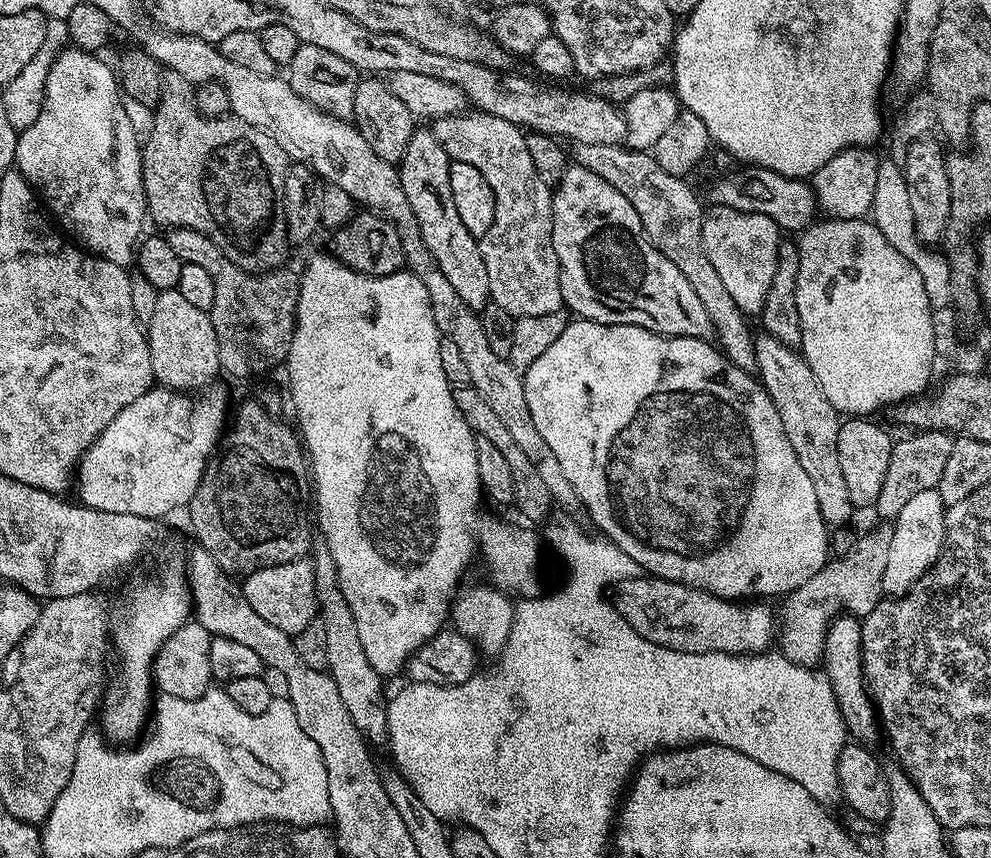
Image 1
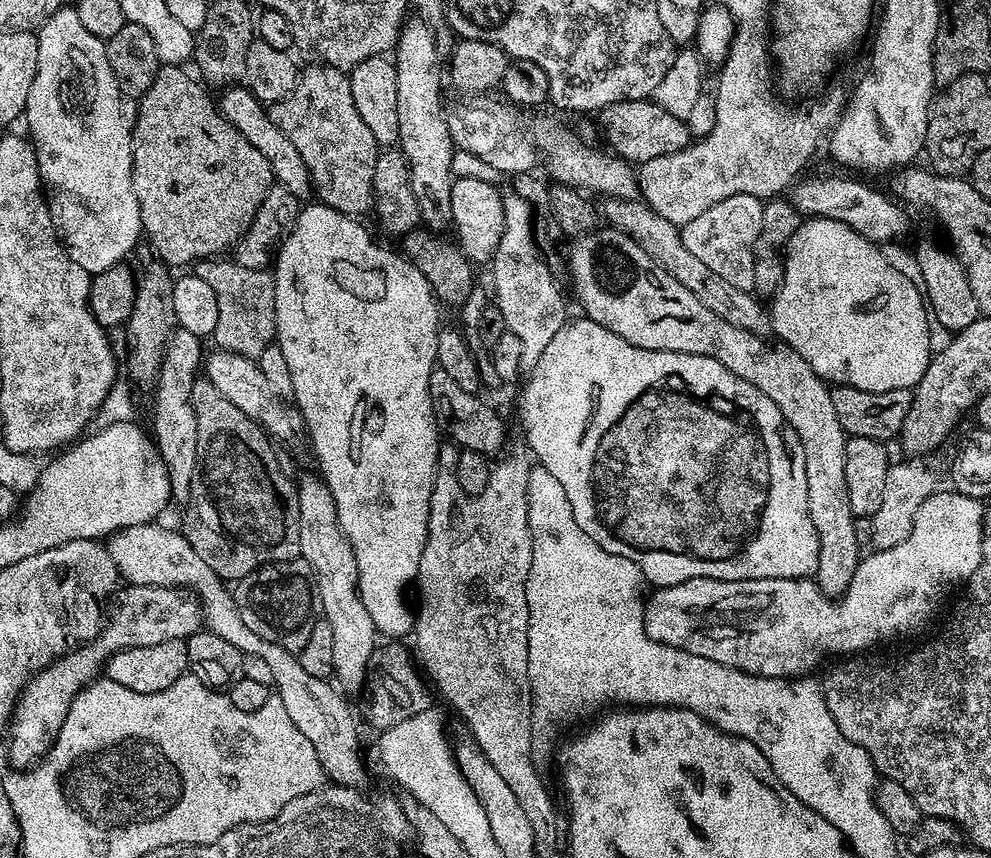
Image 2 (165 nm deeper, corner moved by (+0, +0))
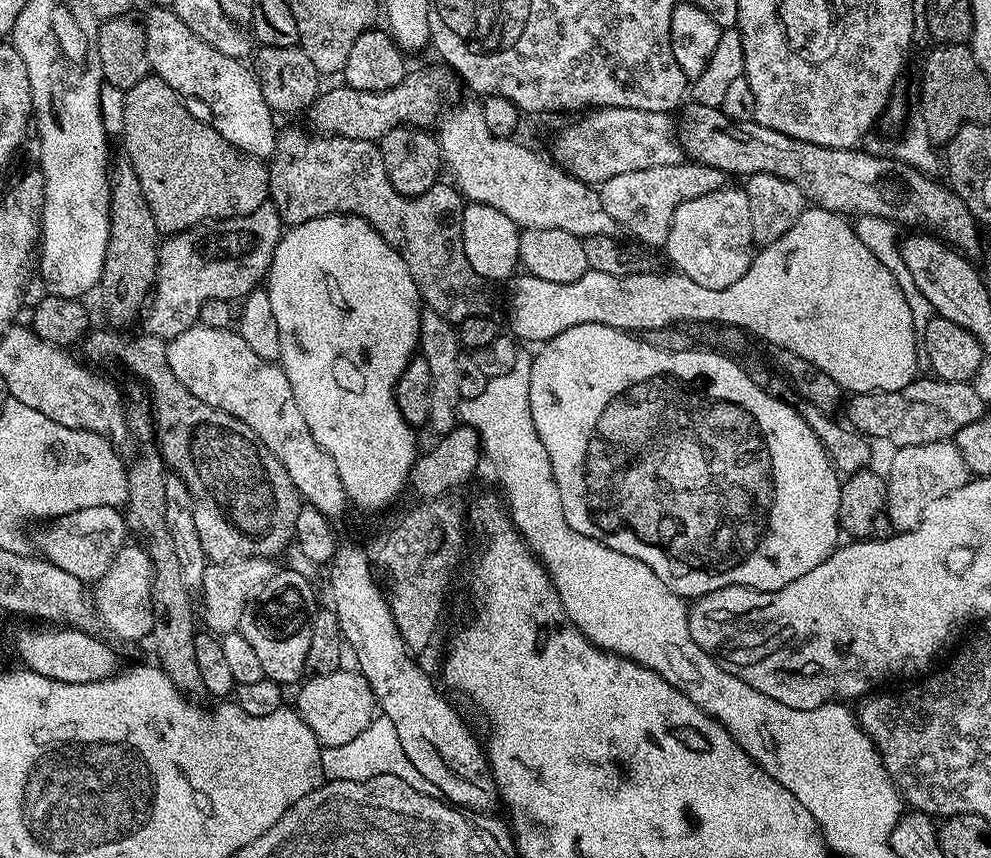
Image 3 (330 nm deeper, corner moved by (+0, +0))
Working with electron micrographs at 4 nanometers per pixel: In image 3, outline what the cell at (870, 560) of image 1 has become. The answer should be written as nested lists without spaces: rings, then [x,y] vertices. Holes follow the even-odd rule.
[[[939,440],[926,442],[922,446],[906,446],[893,451],[892,465],[886,471],[888,481],[888,502],[886,505],[886,520],[893,524],[896,532],[910,532],[920,524],[920,517],[926,509],[938,498],[950,494],[958,486],[962,486],[969,479],[970,473],[966,462],[962,462],[962,454],[957,450],[955,443]]]

